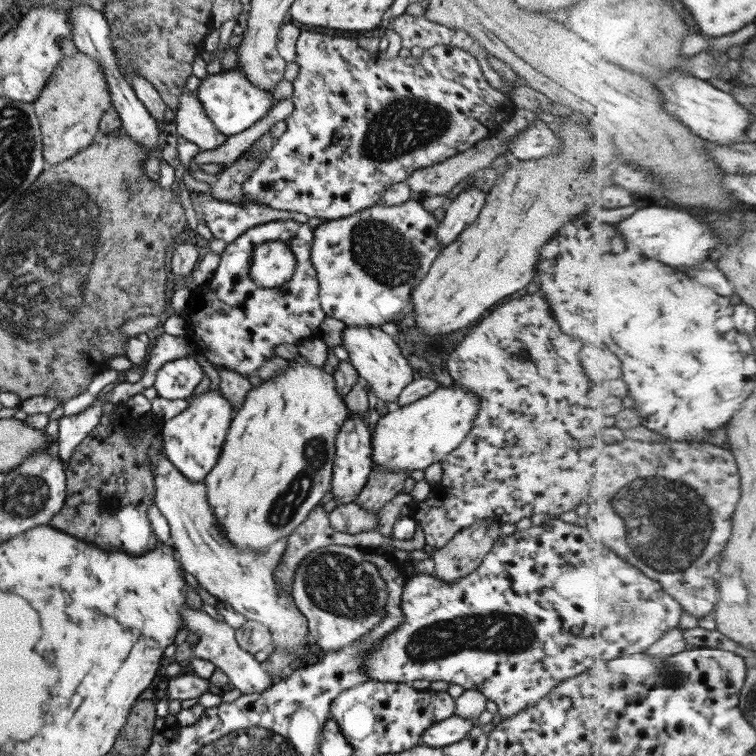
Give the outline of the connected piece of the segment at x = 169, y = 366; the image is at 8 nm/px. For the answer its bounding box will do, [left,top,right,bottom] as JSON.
[153,356,205,400]

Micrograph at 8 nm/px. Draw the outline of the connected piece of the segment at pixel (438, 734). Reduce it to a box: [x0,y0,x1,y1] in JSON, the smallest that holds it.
[418,714,477,748]

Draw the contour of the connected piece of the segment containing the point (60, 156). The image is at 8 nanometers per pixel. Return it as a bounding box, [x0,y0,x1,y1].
[32,52,113,165]

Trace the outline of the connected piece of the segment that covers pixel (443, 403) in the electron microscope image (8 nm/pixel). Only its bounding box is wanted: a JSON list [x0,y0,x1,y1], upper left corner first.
[371,385,480,476]

